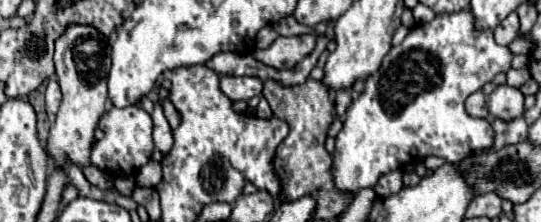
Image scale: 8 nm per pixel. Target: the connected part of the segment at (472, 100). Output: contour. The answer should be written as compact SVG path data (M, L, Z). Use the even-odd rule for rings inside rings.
M476 91L472 93L468 99L466 99L466 111L472 115L472 117L482 117L482 119L488 119L488 107L486 107L486 95L482 91Z

